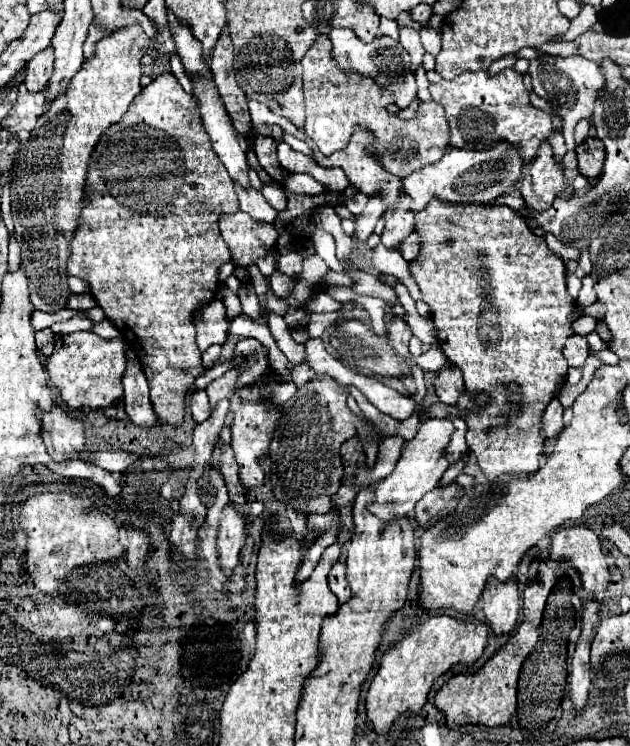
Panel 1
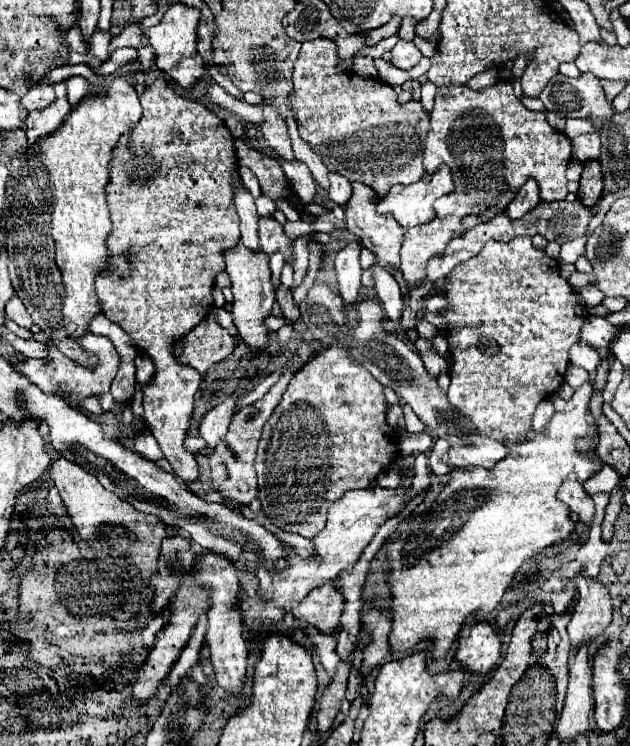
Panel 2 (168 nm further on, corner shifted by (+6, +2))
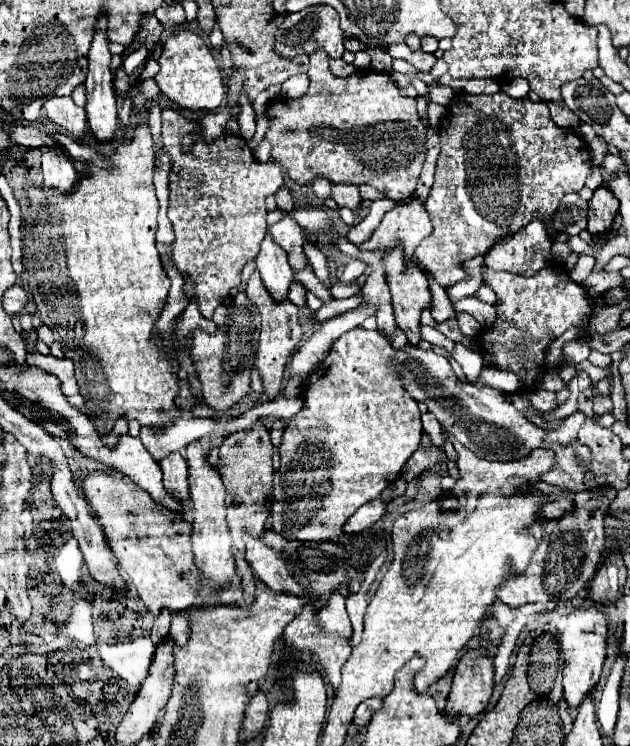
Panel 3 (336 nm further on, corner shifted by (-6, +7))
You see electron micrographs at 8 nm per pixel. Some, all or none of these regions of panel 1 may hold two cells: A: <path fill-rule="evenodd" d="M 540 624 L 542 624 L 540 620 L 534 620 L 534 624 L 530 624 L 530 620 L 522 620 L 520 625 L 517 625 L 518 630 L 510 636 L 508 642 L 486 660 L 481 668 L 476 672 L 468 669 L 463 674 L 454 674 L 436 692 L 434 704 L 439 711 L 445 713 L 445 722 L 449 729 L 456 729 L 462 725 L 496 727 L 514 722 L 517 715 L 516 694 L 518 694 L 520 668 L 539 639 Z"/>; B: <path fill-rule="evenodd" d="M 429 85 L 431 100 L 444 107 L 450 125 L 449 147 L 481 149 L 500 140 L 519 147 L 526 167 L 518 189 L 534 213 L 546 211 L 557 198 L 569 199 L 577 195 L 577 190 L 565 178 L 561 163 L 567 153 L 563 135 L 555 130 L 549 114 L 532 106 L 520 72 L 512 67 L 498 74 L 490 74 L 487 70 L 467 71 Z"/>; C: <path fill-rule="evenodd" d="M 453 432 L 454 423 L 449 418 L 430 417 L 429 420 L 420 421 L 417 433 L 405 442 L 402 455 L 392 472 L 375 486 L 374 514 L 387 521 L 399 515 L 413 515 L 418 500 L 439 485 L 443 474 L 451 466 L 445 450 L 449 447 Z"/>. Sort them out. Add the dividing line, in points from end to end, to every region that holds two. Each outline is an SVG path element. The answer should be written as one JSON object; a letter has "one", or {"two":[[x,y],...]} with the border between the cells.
{"A":"one","B":{"two":[[560,161],[553,154],[549,141],[544,139],[537,148],[536,154],[526,164]]},"C":"one"}

